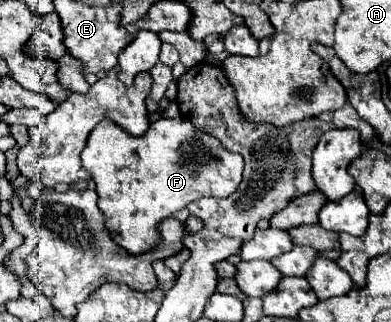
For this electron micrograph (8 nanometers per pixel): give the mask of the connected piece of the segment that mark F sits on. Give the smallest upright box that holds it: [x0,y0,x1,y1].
[82,116,244,254]

